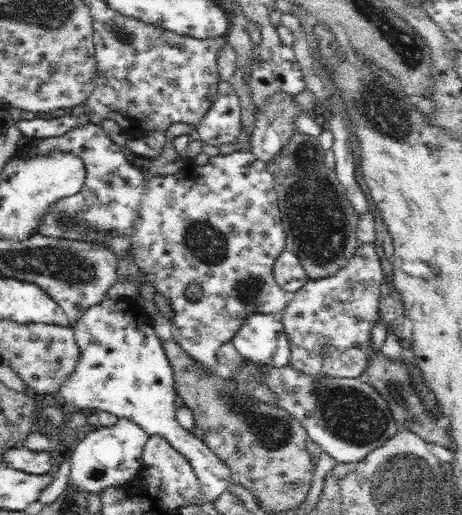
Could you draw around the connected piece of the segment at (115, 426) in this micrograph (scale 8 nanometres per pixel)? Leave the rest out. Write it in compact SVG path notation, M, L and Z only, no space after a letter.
M119 417L112 425L94 428L77 443L75 449L72 451L70 457L70 485L74 485L75 489L89 494L102 493L106 488L129 483L130 480L135 479L140 473L143 465L142 451L149 436L150 435L146 431L143 431L143 428L139 427L134 421L129 421L123 417Z

